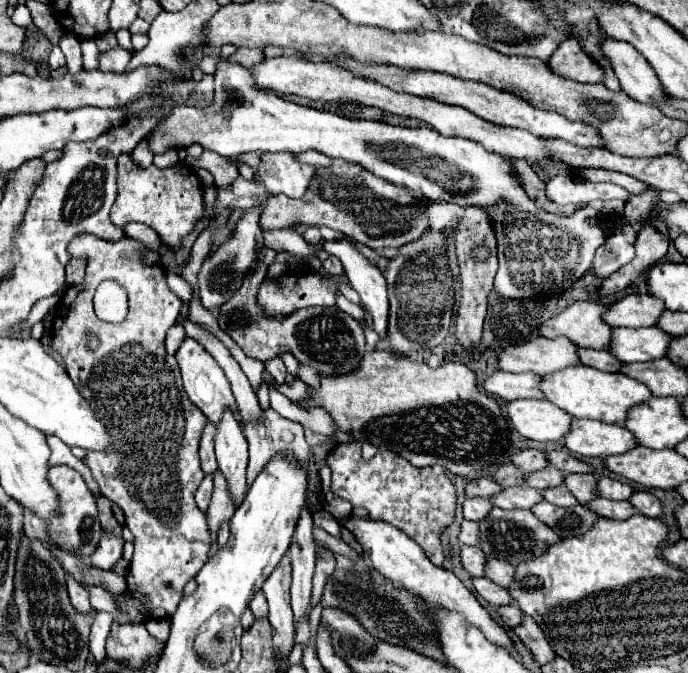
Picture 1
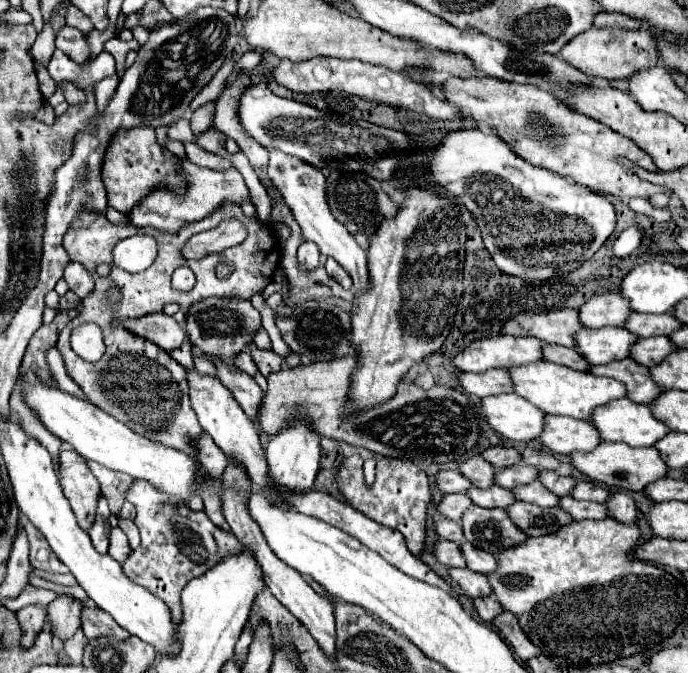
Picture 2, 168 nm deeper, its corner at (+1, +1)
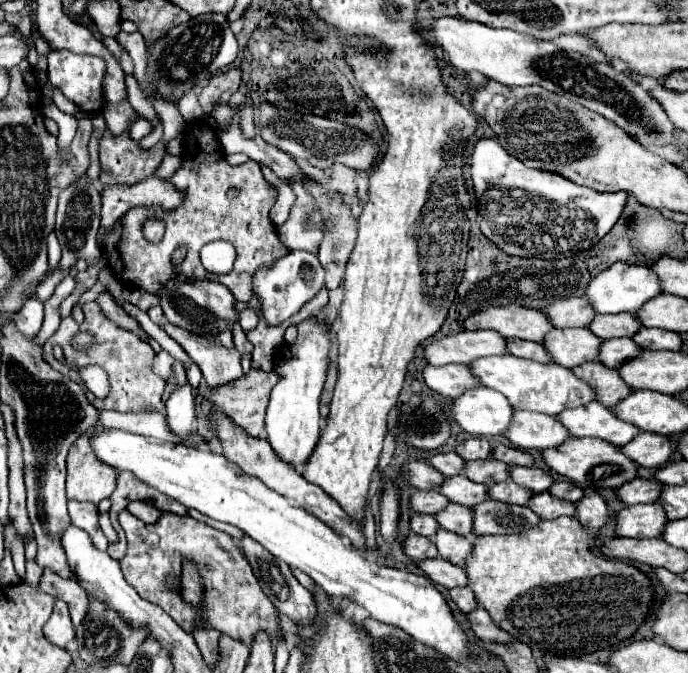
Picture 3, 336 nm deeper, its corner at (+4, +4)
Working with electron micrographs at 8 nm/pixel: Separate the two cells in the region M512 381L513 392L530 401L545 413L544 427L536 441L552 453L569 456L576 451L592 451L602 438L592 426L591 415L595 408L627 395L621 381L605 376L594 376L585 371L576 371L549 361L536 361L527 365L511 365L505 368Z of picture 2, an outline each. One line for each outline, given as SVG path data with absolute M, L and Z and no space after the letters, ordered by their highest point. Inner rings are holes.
M544 360L527 365L511 365L506 367L505 371L511 378L513 392L548 415L591 420L595 408L627 395L627 389L621 381L605 376L594 376L589 372L576 371Z
M545 414L544 427L536 441L552 453L569 456L576 451L592 451L602 438L589 420Z

